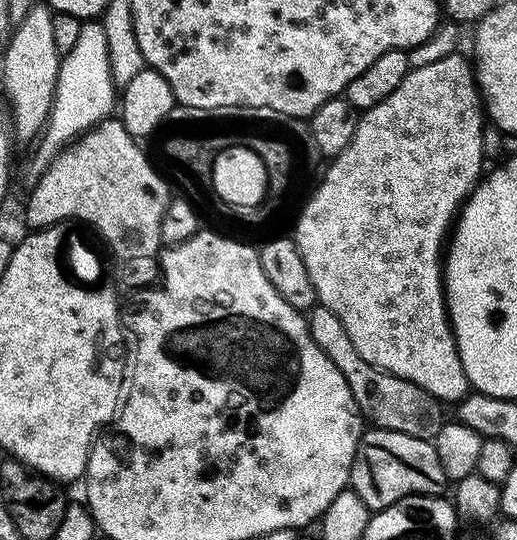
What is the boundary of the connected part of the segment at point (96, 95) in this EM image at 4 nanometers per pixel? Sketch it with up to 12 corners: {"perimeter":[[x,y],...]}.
{"perimeter":[[84,21],[60,59],[36,163],[118,103],[103,22]]}

